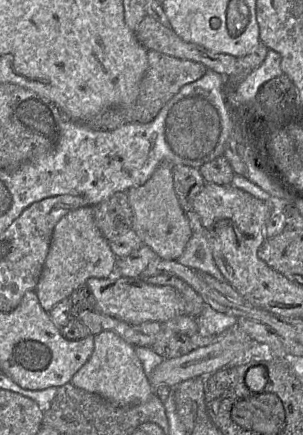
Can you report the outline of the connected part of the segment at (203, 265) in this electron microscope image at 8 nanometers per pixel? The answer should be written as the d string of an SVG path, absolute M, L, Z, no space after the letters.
M192 234L184 252L176 261L195 271L207 273L218 281L226 281L215 264L208 238L200 234Z

